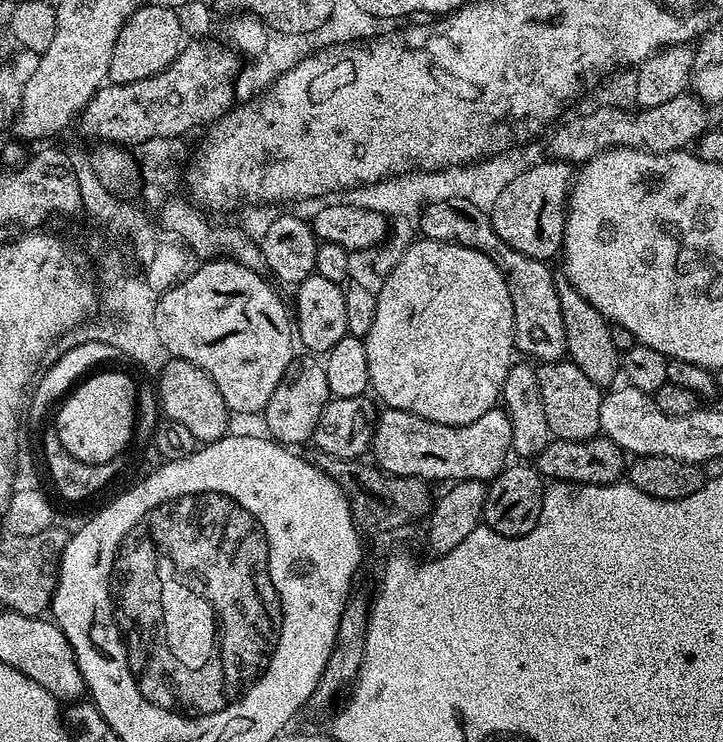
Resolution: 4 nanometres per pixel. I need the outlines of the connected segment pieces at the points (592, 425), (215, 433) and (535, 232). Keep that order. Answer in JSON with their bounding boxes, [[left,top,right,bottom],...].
[[536,358,602,440],[158,359,230,445],[490,159,574,261]]

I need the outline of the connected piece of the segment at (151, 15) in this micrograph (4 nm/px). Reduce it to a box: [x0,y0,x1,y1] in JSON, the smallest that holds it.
[108,2,182,84]

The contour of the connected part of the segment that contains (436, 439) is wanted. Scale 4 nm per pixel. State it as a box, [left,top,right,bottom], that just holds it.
[370,406,512,482]

